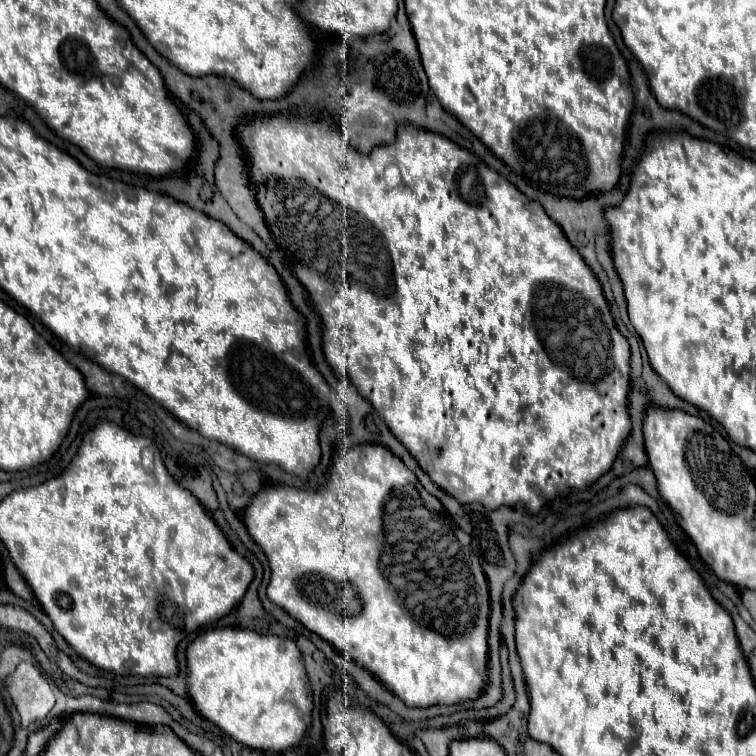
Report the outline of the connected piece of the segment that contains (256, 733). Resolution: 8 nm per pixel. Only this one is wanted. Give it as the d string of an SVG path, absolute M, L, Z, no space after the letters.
M224 626L196 636L186 658L188 692L196 710L236 742L284 754L304 740L312 722L312 692L294 640Z

